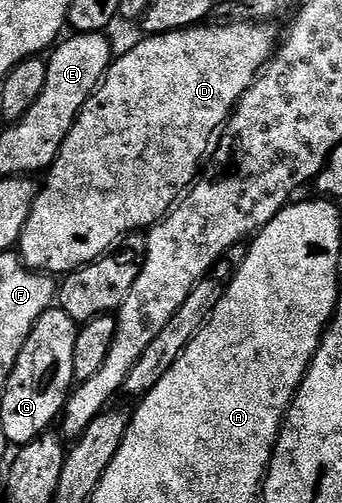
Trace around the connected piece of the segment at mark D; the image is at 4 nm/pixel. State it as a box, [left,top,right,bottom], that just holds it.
[16,21,280,277]

